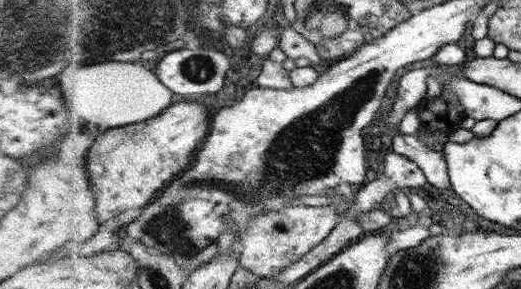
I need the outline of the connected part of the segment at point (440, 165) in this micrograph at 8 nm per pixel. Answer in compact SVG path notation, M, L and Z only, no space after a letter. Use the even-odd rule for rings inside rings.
M397 132L392 139L396 155L407 156L423 170L426 183L439 189L452 189L447 162L442 151L431 149L417 136Z

